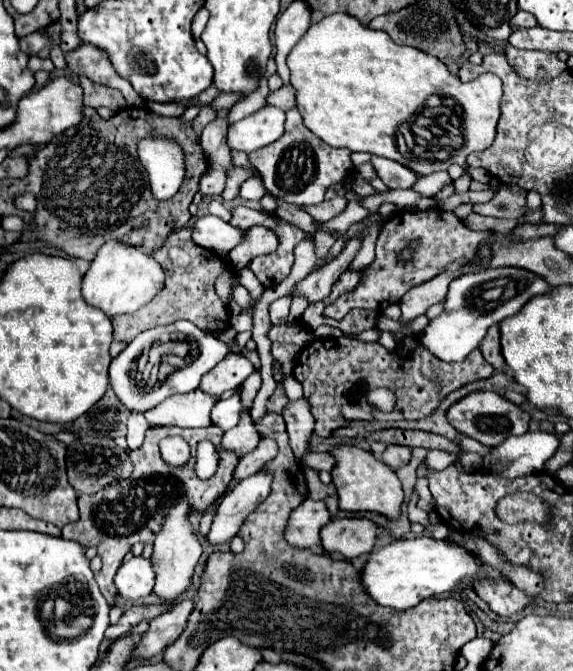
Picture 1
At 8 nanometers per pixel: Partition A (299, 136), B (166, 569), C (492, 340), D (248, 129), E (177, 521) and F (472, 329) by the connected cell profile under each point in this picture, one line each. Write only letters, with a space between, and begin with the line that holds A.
A
B E
C
D
F

